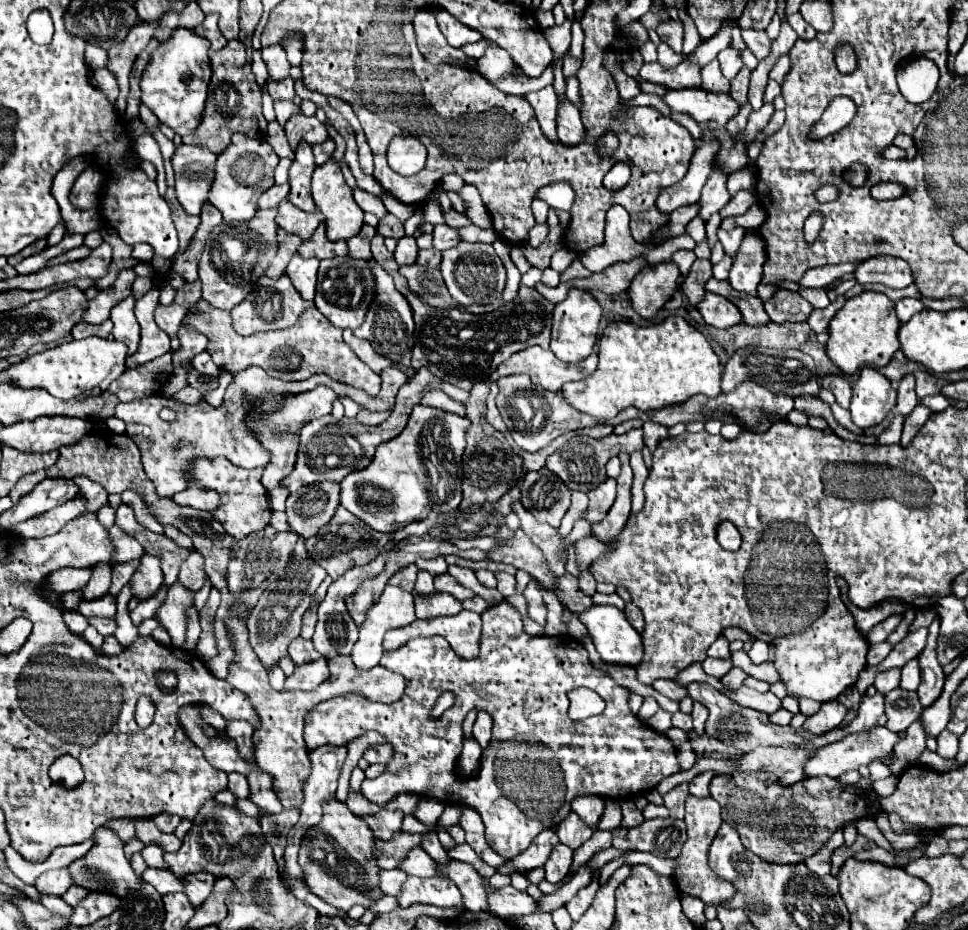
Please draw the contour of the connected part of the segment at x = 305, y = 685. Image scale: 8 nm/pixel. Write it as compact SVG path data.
M324 657L308 663L308 665L300 665L296 667L296 671L286 679L286 689L316 689L320 683L324 683L328 679L328 663Z

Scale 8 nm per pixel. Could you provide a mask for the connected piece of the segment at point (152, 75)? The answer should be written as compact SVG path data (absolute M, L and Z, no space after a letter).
M174 29L170 39L160 43L160 47L152 53L150 63L142 73L142 103L158 117L160 123L166 123L178 135L194 133L196 125L200 123L200 113L204 109L210 81L208 49L208 41L204 41L204 37L196 35L194 31Z

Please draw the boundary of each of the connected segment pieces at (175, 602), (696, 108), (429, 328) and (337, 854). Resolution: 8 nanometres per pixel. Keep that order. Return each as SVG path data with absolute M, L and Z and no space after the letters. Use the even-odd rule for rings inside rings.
M172 585L166 591L162 605L156 609L154 619L170 633L172 645L180 647L184 643L184 609L192 605L192 593L188 589L180 589L180 585Z
M702 87L668 89L662 99L672 111L688 113L700 125L714 121L718 129L724 129L726 123L740 111L740 105L728 93L710 93Z
M374 235L372 239L372 255L380 265L394 277L396 289L408 299L414 311L414 321L416 321L416 331L414 331L414 351L412 351L412 367L420 369L426 367L430 373L440 377L442 381L470 391L474 383L486 381L490 373L506 361L510 355L530 347L538 345L542 349L548 349L550 343L550 321L552 321L552 311L554 303L544 299L536 289L530 289L526 285L520 285L518 297L510 303L504 303L502 307L484 313L484 315L474 315L462 309L436 309L424 303L416 293L408 289L406 279L390 269L388 265L398 265L394 261L394 255L386 249L384 237ZM460 325L460 329L456 329Z
M336 797L324 801L322 809L322 821L308 829L308 833L302 837L298 853L298 865L304 871L306 887L310 889L310 893L314 893L316 897L340 911L348 911L352 905L368 907L368 893L374 891L374 887L368 887L368 871L374 863L372 831L360 817L356 817L348 809L346 803L338 801Z

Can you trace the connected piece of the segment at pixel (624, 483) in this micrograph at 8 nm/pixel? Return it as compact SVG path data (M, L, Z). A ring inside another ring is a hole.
M618 453L620 461L622 461L622 473L618 475L616 483L618 483L618 497L612 505L612 509L608 511L608 515L604 517L604 521L600 521L598 525L592 525L592 533L606 541L608 537L616 535L618 529L624 527L624 523L630 517L630 485L632 485L632 467L630 467L630 455L628 453Z

